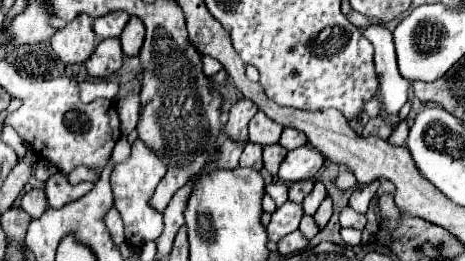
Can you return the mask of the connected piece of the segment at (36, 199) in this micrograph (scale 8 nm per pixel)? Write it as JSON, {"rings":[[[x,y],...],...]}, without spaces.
{"rings":[[[31,189],[21,197],[21,207],[33,217],[39,219],[43,215],[43,211],[47,209],[47,199],[45,199],[45,191],[43,189]]]}

